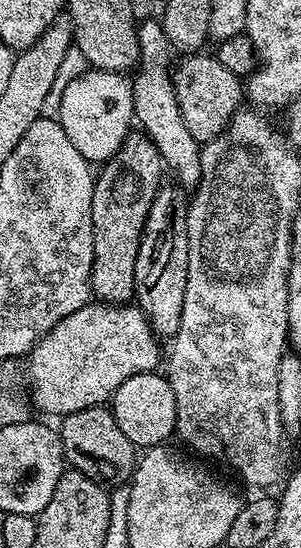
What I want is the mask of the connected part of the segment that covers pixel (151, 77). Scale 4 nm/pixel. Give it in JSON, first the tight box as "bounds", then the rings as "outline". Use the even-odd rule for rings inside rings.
{"bounds":[131,20,201,190],"outline":[[[140,20],[137,25],[137,39],[139,40],[139,64],[137,72],[131,81],[131,90],[135,100],[134,120],[139,121],[142,132],[150,138],[163,156],[166,168],[173,176],[174,184],[184,190],[194,190],[201,179],[201,142],[193,139],[189,127],[185,127],[185,119],[181,117],[181,107],[177,107],[175,94],[175,80],[173,78],[173,47],[169,43],[169,35],[165,35],[162,20]]]}

